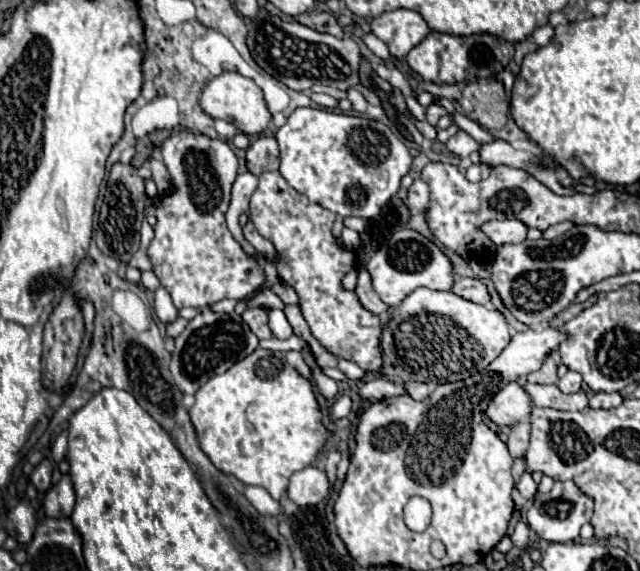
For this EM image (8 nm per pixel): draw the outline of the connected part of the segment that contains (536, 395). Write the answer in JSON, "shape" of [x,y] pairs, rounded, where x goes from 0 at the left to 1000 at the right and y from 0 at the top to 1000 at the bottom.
{"shape":[[[817,671],[823,688],[830,692],[836,713],[861,713],[873,720],[886,720],[886,713],[917,713],[917,692],[911,685],[883,692],[873,685],[870,674],[833,674],[833,671]]]}

